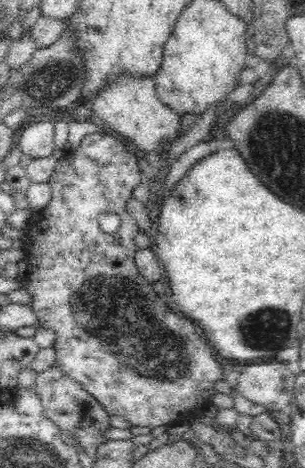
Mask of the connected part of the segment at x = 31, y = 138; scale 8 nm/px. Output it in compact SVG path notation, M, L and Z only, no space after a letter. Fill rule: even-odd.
M36 121L21 128L18 147L32 159L49 157L53 153L53 122Z

